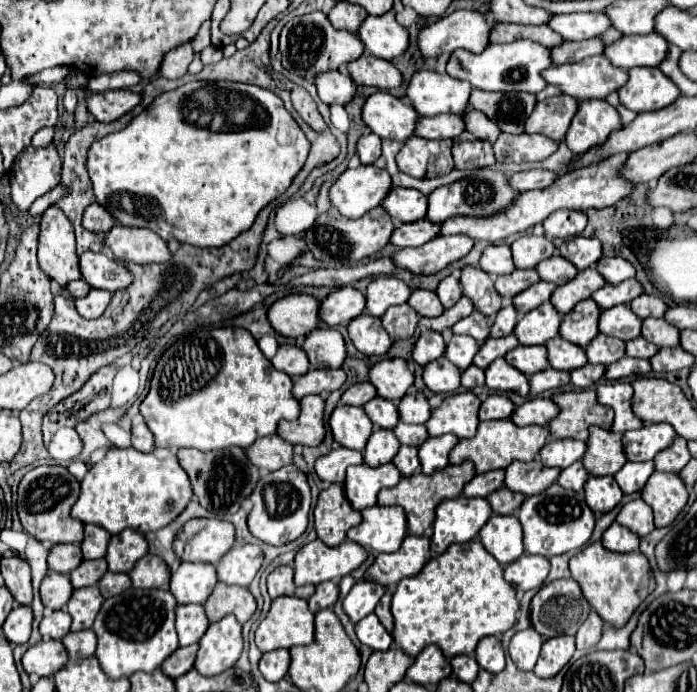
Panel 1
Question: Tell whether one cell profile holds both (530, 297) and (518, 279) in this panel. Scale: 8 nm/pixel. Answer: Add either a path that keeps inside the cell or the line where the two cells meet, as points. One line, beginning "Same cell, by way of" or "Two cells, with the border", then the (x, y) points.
Two cells, with the border (510, 301), (516, 296), (516, 293), (522, 292), (525, 288), (529, 288), (529, 286), (541, 280)

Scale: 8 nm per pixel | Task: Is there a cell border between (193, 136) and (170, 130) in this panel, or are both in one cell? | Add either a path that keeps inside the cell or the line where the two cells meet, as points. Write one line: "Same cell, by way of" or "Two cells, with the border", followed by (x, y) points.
Same cell, by way of (178, 124)

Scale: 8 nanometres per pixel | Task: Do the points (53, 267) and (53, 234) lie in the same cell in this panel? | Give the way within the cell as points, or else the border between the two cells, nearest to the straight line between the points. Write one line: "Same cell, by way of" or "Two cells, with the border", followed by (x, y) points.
Same cell, by way of (50, 251)

